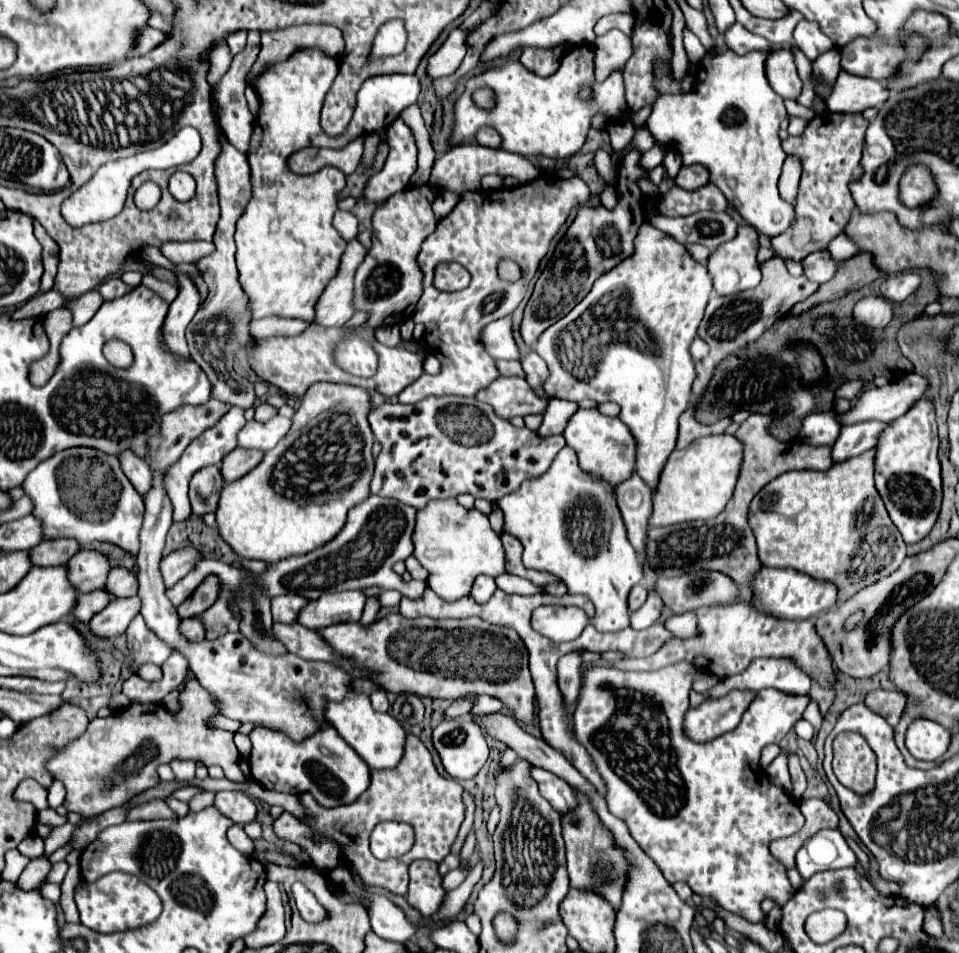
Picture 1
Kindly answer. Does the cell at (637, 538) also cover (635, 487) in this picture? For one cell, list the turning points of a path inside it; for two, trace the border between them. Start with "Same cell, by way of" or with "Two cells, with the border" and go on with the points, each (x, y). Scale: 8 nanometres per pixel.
Same cell, by way of (643, 508), (645, 495)

